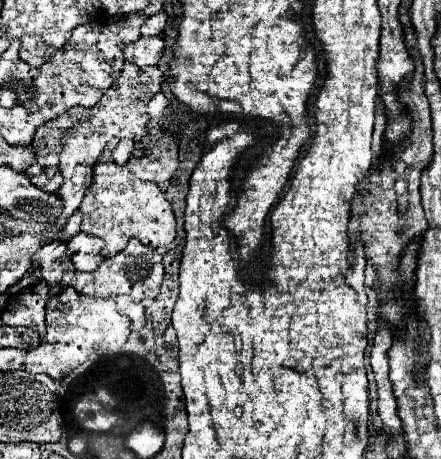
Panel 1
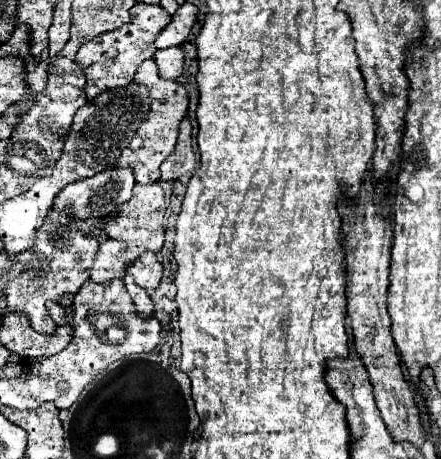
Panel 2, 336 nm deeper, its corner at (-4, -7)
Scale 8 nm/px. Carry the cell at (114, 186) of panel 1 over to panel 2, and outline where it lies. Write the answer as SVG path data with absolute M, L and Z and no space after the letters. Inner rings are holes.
M158 182L152 184L136 184L134 188L134 196L130 198L130 202L120 204L120 208L116 208L116 212L106 216L106 224L104 230L108 234L108 238L114 240L124 240L126 248L120 252L119 258L124 264L130 265L142 254L142 252L160 252L162 244L164 244L164 212L166 212L166 198L164 198L164 190Z

